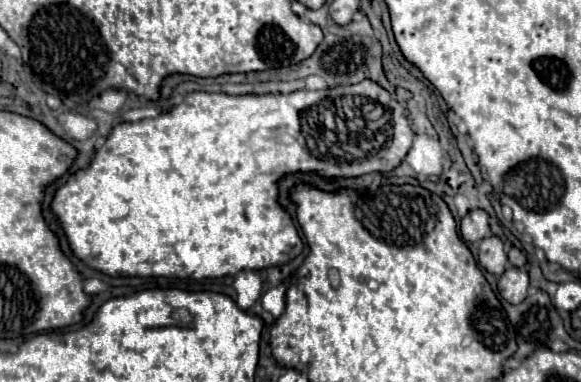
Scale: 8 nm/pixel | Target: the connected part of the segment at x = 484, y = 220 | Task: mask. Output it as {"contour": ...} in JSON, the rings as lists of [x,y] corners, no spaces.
{"contour":[[[473,209],[461,219],[461,237],[465,241],[481,241],[491,235],[489,215],[483,209]]]}

